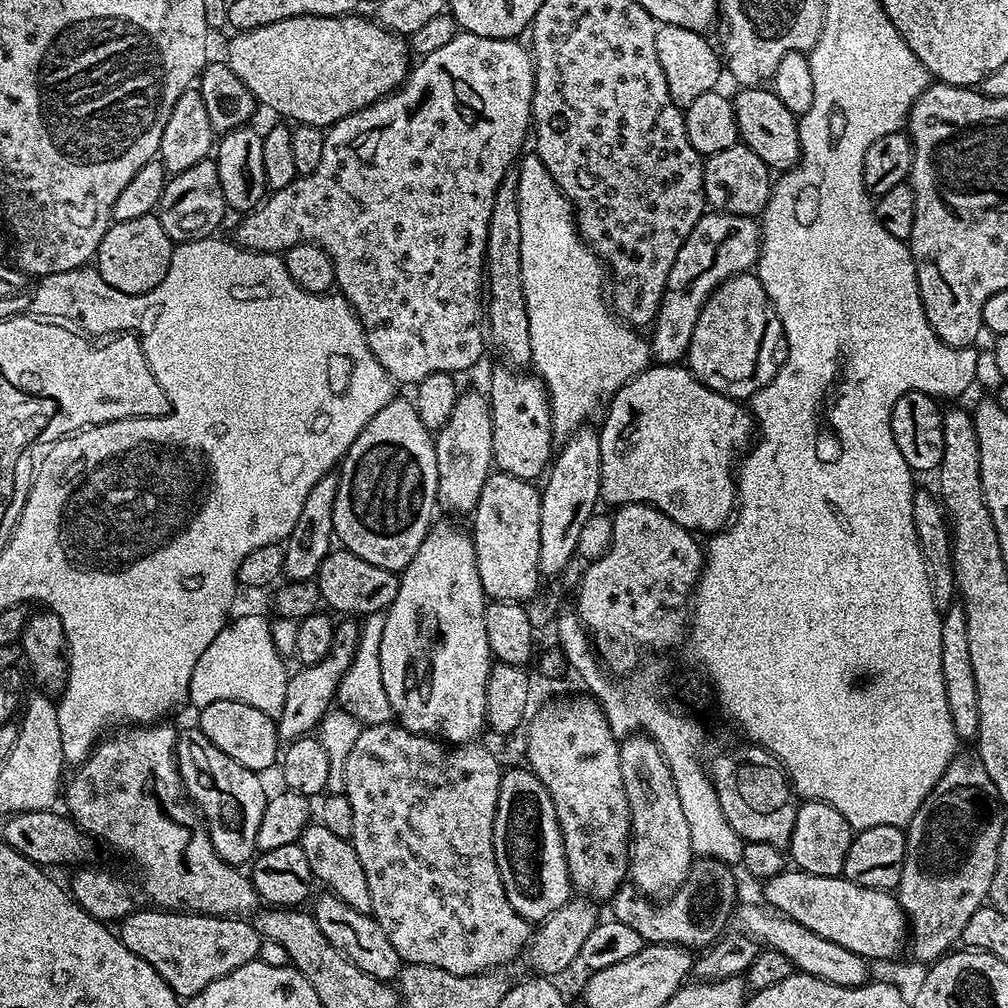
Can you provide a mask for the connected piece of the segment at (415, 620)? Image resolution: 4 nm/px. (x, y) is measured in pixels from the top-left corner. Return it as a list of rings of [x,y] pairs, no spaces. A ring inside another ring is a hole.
[[[433,523],[431,530],[426,534],[422,546],[418,546],[418,554],[399,573],[400,585],[394,602],[386,610],[386,627],[382,630],[382,646],[380,647],[380,661],[382,662],[382,686],[386,686],[386,698],[390,698],[393,717],[401,728],[417,732],[423,736],[439,738],[449,745],[471,744],[477,739],[480,731],[485,731],[486,725],[486,678],[490,674],[494,657],[488,639],[486,638],[486,622],[484,621],[484,609],[486,597],[482,590],[482,578],[478,578],[478,562],[476,551],[472,545],[472,537],[464,532],[456,524]]]

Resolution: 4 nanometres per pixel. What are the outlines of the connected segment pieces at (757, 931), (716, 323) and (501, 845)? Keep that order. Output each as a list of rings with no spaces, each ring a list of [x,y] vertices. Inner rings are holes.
[[[759,903],[743,904],[738,908],[739,927],[764,948],[773,948],[786,954],[786,958],[790,958],[792,962],[793,969],[799,970],[803,975],[830,982],[834,986],[857,988],[860,984],[869,983],[869,961],[854,954],[854,950],[846,950],[846,946],[838,946],[838,942],[830,942],[830,938],[822,938],[814,934],[814,930],[806,930],[806,926],[794,922],[789,916],[781,916],[779,912],[769,910]]]
[[[741,274],[732,276],[718,285],[702,306],[698,322],[694,322],[694,334],[690,338],[686,364],[710,390],[729,396],[737,402],[748,402],[751,401],[753,394],[762,390],[776,377],[778,367],[776,351],[779,348],[781,351],[782,329],[780,320],[776,317],[776,309],[772,307],[772,300],[766,294],[759,276]]]
[[[509,767],[501,775],[498,806],[494,814],[494,854],[502,878],[502,886],[506,890],[506,898],[510,906],[518,910],[522,919],[529,922],[545,920],[547,916],[554,914],[554,910],[569,903],[574,889],[572,880],[568,877],[566,850],[562,842],[554,802],[550,802],[550,794],[546,786],[542,786],[540,779],[527,767]]]

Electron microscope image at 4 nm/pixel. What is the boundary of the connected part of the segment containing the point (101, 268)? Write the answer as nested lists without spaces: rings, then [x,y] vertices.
[[[159,215],[117,220],[108,225],[96,251],[94,267],[102,274],[102,278],[106,278],[106,282],[110,282],[110,286],[114,286],[114,290],[140,296],[164,281],[173,247],[173,240],[168,237],[166,230],[162,230]]]

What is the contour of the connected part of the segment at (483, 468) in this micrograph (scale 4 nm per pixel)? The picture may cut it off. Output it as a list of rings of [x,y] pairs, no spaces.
[[[461,391],[454,402],[450,418],[435,433],[434,439],[438,462],[436,499],[439,507],[448,512],[475,512],[482,486],[486,486],[486,478],[494,471],[494,430],[489,397],[485,393],[483,396],[480,392]]]

